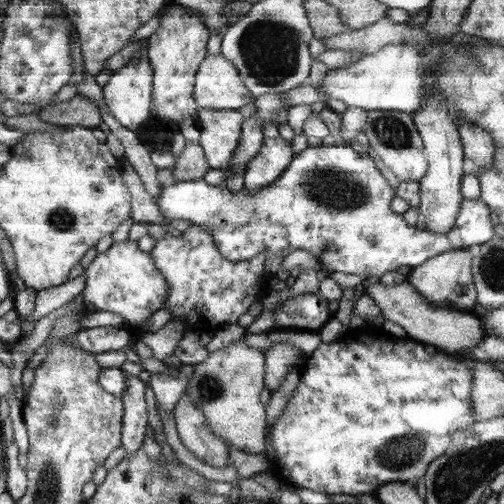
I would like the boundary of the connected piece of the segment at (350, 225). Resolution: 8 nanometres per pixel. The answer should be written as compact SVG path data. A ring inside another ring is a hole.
M349 145L307 146L293 156L293 163L281 178L268 187L249 191L232 192L227 186L212 186L204 179L174 182L164 186L159 194L160 212L170 220L190 220L191 226L209 232L222 256L230 261L254 260L258 255L288 256L301 248L316 256L330 272L346 272L360 276L378 276L400 266L420 267L435 256L453 251L447 233L434 233L429 229L418 230L410 226L403 215L392 210L394 188L380 174L368 155L354 152Z

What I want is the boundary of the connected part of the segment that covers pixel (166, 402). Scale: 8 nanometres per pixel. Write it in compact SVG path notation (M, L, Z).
M182 365L179 370L178 376L152 373L150 382L147 383L156 395L156 411L162 411L161 414L176 410L178 400L182 398L184 391L188 388L193 366Z

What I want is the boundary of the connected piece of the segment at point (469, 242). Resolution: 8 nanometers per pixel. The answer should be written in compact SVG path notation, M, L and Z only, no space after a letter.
M465 199L457 216L456 233L463 247L484 244L496 236L489 206L480 199Z

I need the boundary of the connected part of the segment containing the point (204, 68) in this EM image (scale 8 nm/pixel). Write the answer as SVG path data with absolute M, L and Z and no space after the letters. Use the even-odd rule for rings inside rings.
M220 52L202 60L196 76L196 101L202 109L240 110L255 96L244 86L238 69Z

